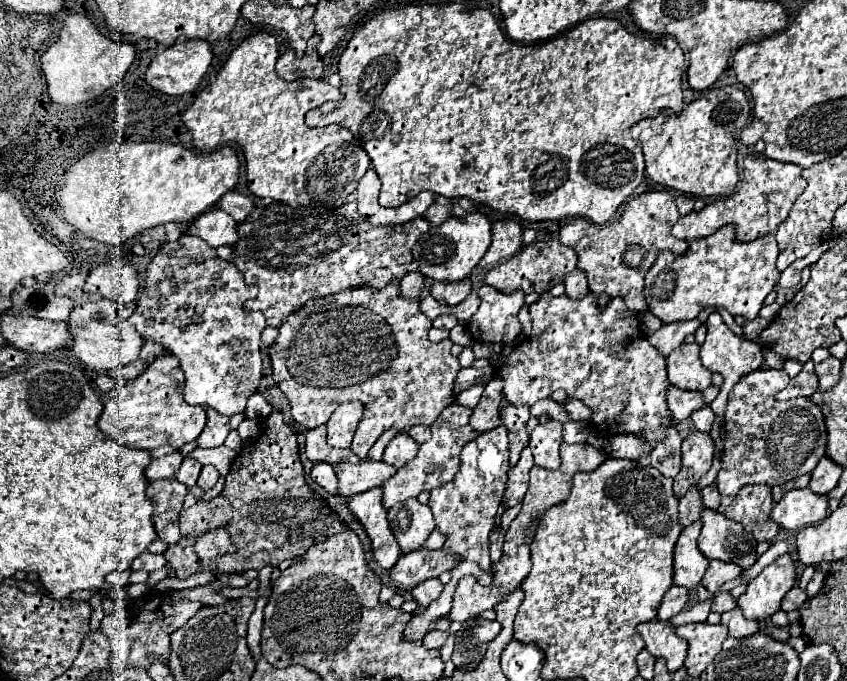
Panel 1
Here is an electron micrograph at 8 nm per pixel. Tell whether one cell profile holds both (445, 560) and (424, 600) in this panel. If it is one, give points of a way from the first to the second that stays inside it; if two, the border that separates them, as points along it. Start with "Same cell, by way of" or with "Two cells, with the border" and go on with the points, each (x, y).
Two cells, with the border (411, 591), (416, 585), (418, 585), (418, 583), (422, 583), (422, 581), (425, 581), (426, 579), (438, 578)

